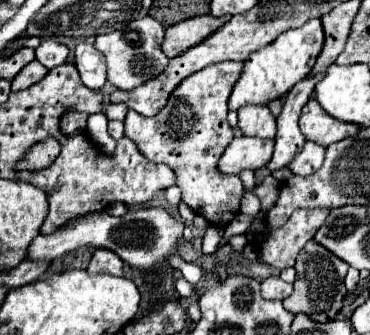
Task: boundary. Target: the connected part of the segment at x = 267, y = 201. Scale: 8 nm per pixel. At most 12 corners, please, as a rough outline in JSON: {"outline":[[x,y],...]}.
{"outline":[[267,176],[253,194],[267,210],[277,202],[279,182]]}

